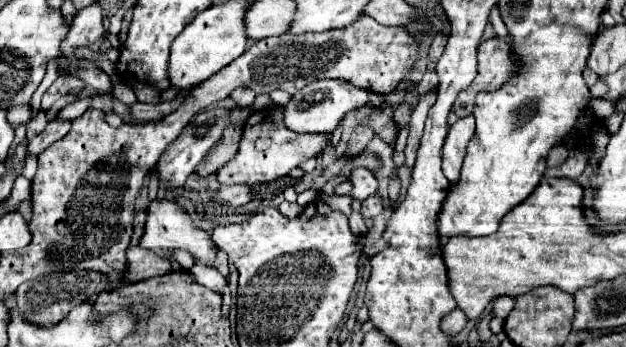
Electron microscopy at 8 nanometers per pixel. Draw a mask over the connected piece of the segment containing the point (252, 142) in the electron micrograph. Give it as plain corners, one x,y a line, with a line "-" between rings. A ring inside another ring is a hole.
265,108
259,112
253,112
243,128
243,138
239,142
239,150
233,160
229,160
223,168
217,170
217,180
221,184
263,184
273,182
281,176
287,176
297,164
315,158
323,148
327,146
325,136
321,134
301,134
289,132
281,124
281,108

